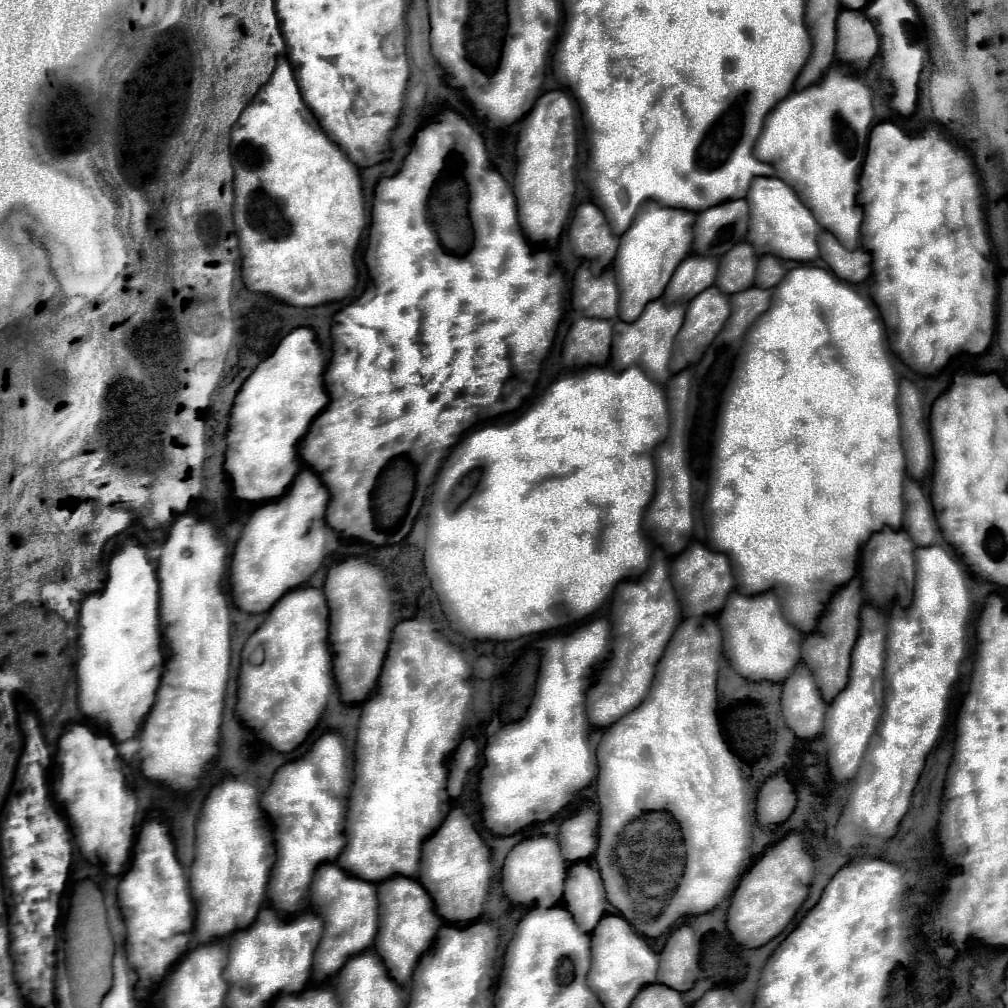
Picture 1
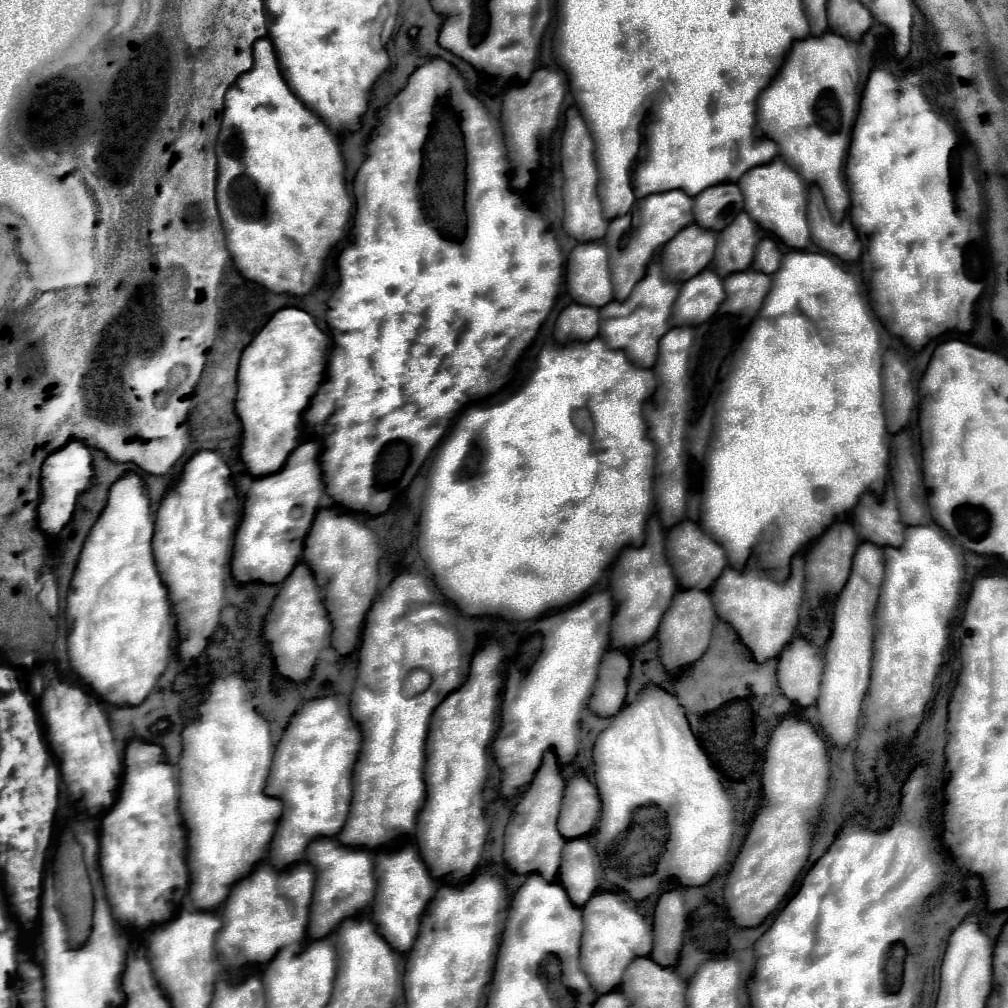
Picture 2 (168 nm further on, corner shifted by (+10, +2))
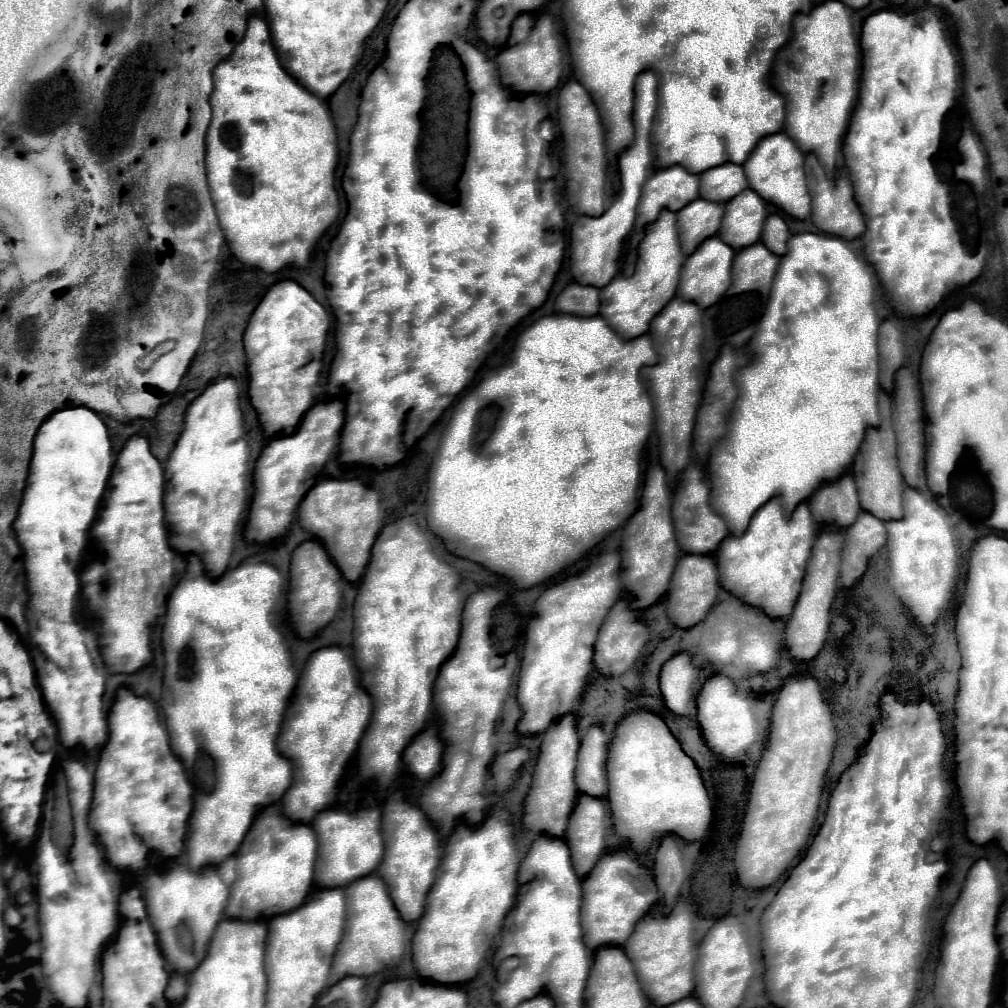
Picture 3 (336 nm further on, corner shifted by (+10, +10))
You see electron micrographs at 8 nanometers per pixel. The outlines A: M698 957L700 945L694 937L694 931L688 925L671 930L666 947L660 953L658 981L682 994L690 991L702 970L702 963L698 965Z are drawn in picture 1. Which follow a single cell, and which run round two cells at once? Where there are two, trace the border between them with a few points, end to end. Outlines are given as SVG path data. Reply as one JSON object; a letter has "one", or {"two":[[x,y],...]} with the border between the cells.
{"A":"one"}

